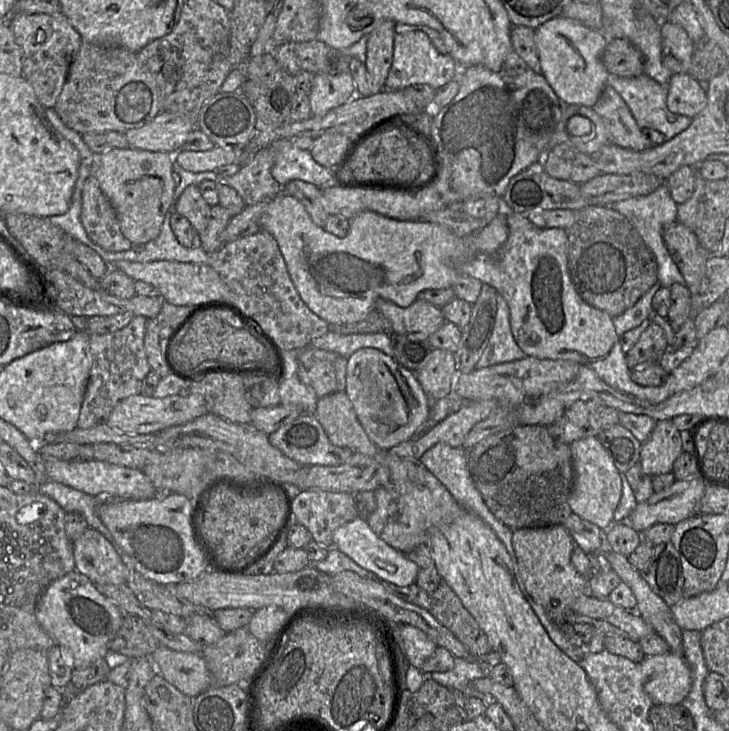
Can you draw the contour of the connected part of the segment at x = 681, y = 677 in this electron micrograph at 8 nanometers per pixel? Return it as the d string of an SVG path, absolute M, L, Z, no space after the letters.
M672 651L646 656L640 667L644 690L654 704L681 704L688 695L692 675L683 656Z

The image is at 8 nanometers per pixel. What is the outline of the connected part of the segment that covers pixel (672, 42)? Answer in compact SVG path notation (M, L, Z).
M665 21L661 24L663 65L672 74L686 72L695 49L695 43L680 26Z

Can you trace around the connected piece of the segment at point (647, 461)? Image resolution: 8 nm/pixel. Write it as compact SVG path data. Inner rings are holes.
M660 420L656 422L648 439L641 445L639 463L643 472L649 476L665 474L672 471L674 461L682 452L681 432L671 420Z

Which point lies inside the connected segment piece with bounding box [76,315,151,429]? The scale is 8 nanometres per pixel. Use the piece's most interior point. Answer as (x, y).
(119, 363)

